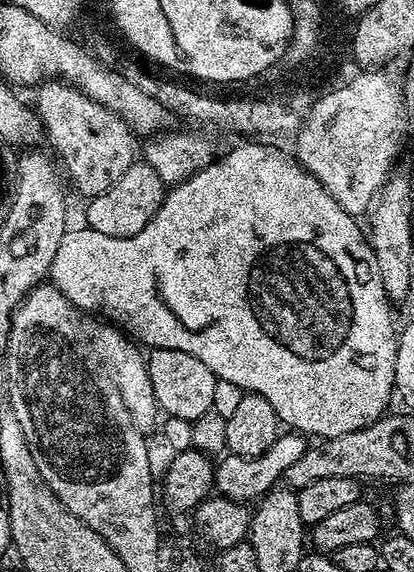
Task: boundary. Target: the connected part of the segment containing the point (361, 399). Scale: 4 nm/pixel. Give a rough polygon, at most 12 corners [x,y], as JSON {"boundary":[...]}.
{"boundary":[[243,143],[50,282],[326,441],[383,418],[368,236]]}

